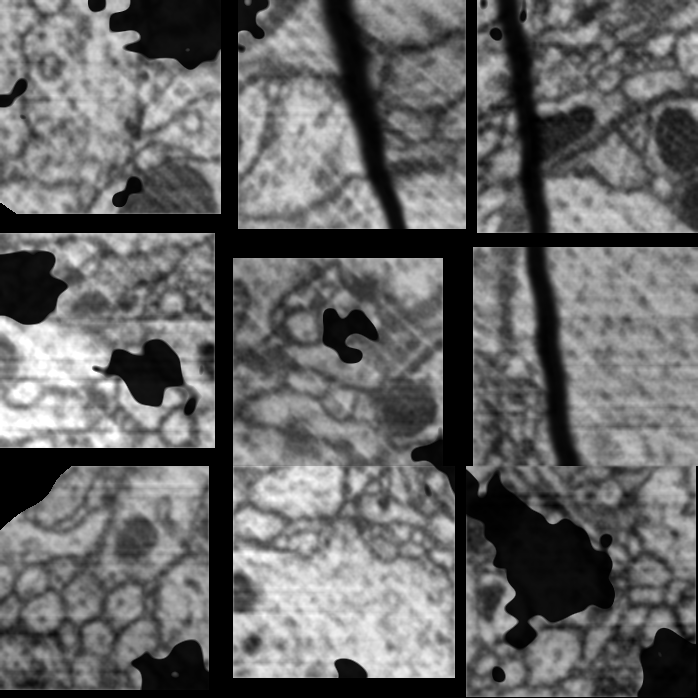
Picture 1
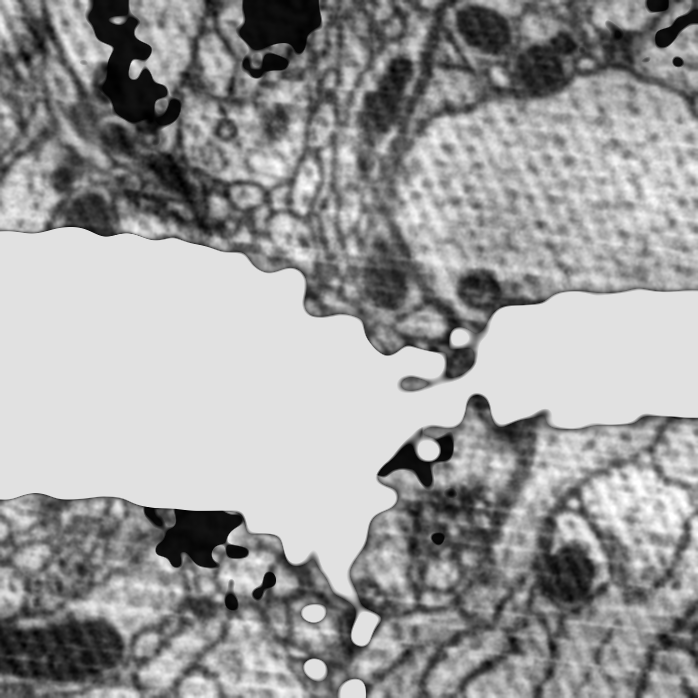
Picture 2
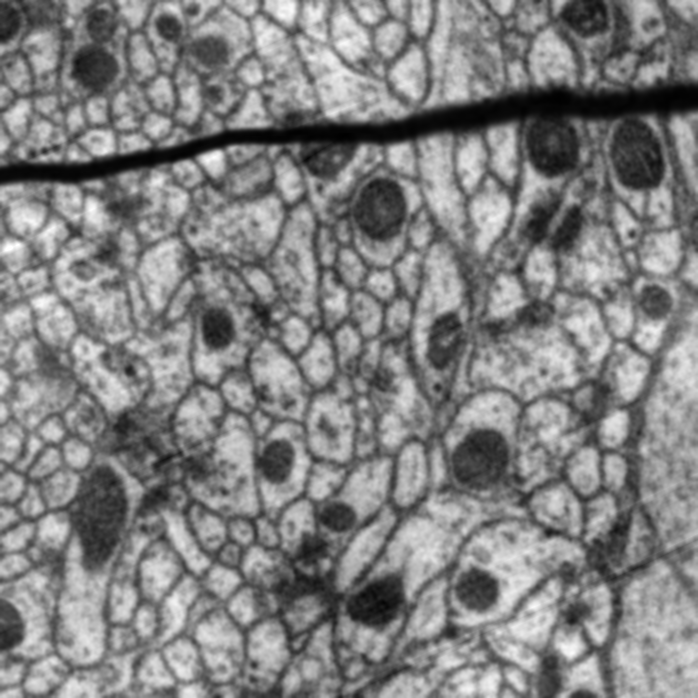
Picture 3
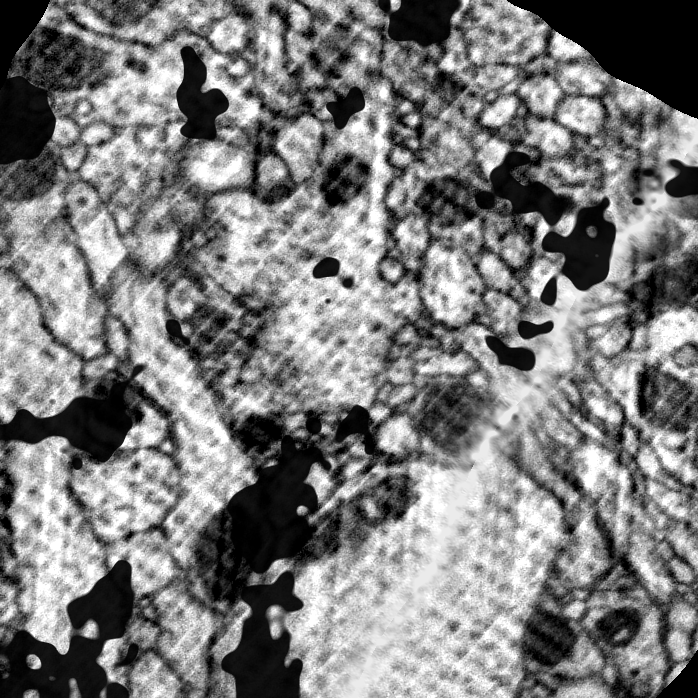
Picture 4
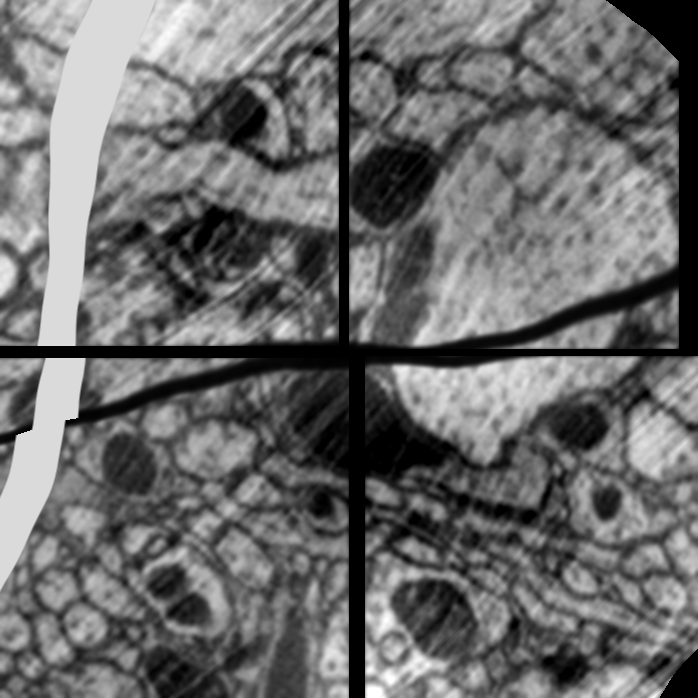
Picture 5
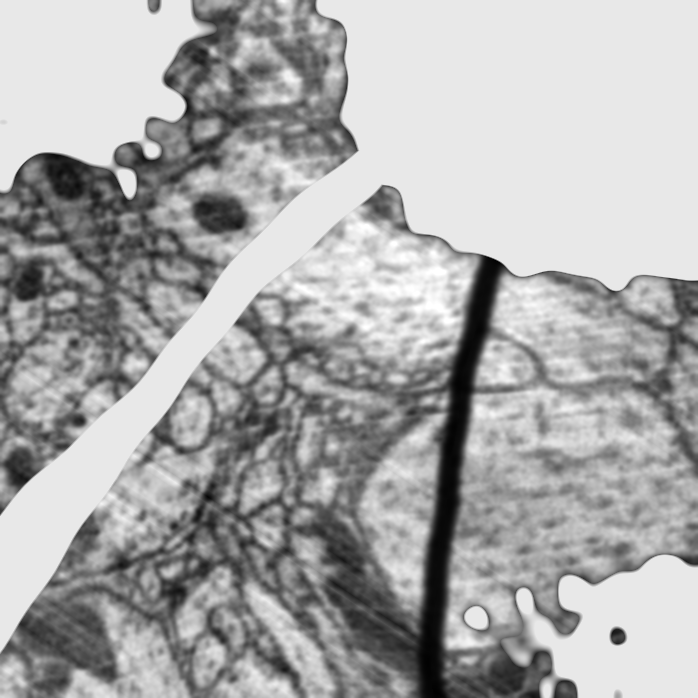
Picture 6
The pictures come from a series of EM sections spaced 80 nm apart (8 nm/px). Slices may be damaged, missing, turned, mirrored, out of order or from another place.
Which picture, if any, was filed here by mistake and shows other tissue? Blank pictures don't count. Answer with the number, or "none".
3

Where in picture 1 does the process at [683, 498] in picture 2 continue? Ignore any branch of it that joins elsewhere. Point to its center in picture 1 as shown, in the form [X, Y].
[319, 143]

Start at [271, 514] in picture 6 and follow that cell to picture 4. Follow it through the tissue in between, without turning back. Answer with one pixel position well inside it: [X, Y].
[596, 400]

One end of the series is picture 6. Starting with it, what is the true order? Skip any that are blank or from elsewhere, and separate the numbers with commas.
6, 1, 2, 4, 5

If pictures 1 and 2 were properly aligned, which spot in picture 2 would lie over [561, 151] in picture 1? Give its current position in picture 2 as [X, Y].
[404, 104]

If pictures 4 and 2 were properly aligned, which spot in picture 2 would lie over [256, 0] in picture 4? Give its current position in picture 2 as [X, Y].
[157, 684]

